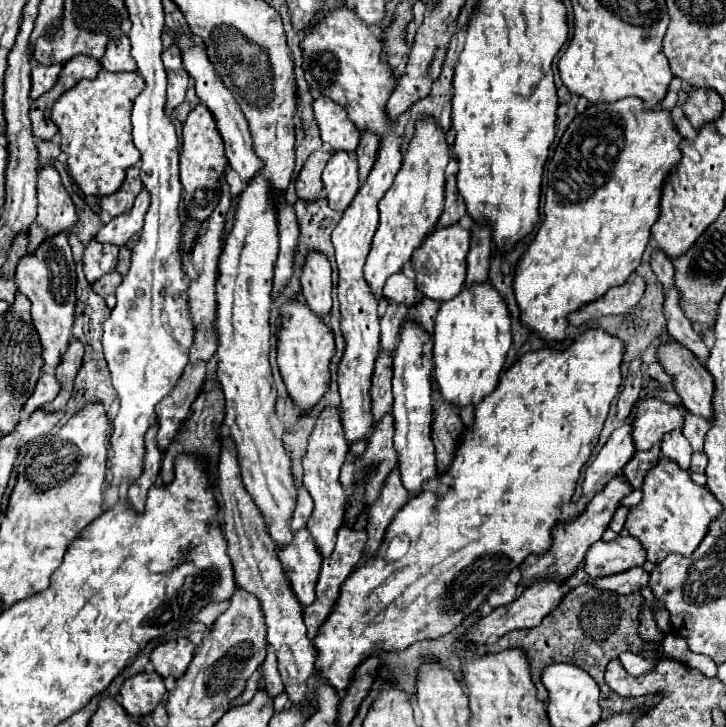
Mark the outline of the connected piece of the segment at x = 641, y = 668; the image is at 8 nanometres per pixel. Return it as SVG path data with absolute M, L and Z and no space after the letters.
M630 651L622 653L618 659L620 659L622 667L624 667L630 675L634 675L634 677L638 677L638 675L642 675L642 673L648 673L648 669L652 669L652 665L658 661L658 659L642 659L640 655L630 653Z

